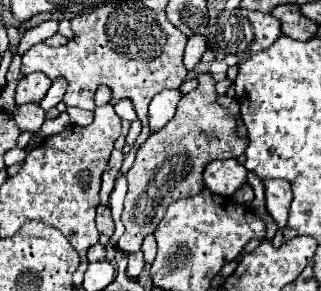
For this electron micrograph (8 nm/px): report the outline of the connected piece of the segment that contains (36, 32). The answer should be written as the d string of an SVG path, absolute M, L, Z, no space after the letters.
M55 20L45 21L41 26L33 27L33 29L25 31L19 42L17 54L19 56L23 55L29 47L45 41L45 39L48 39L51 35L55 35L55 33L57 33L57 21Z

